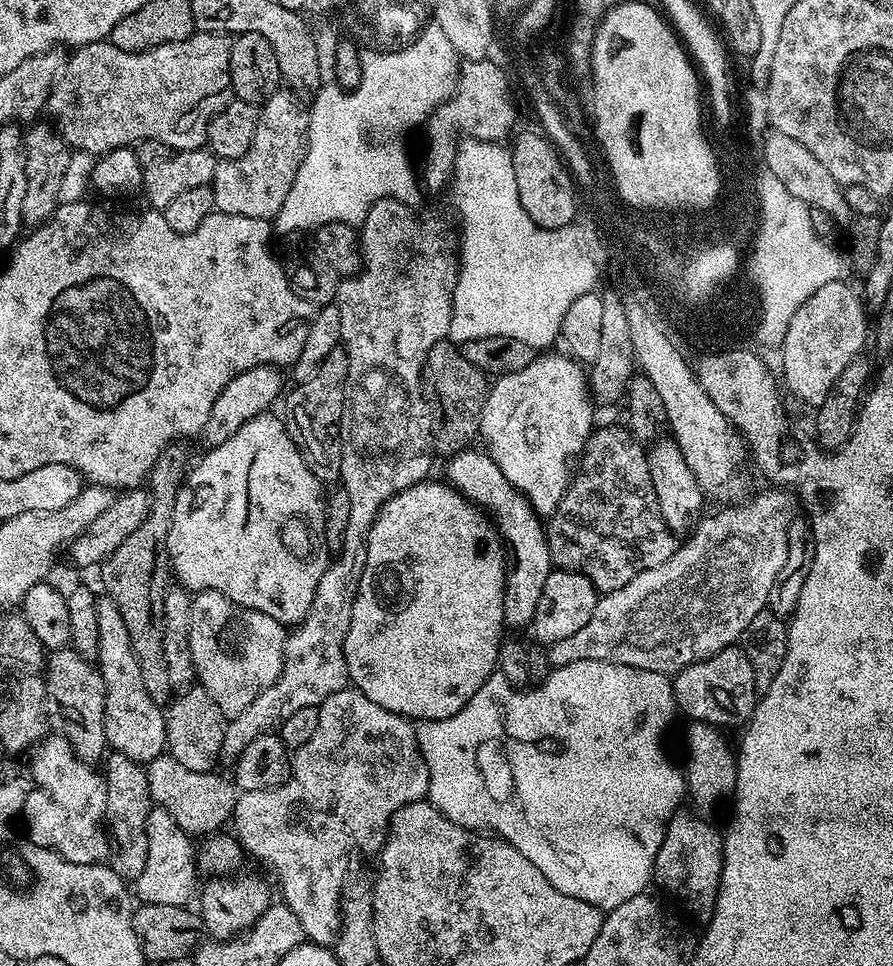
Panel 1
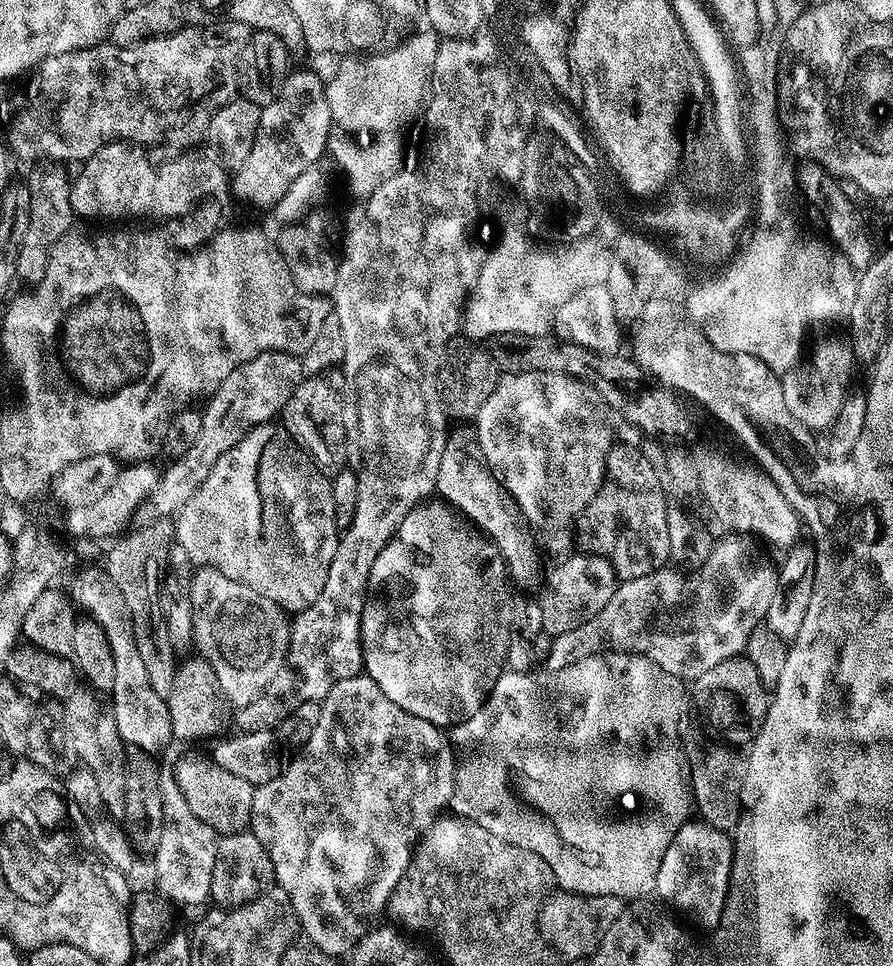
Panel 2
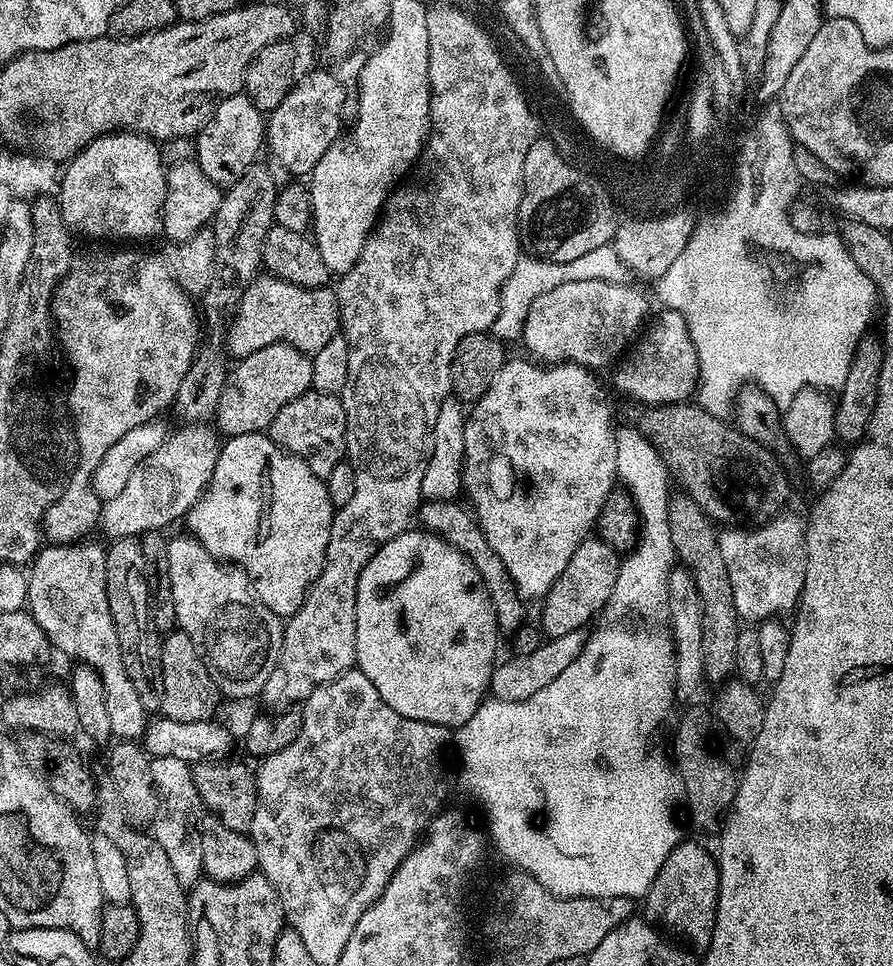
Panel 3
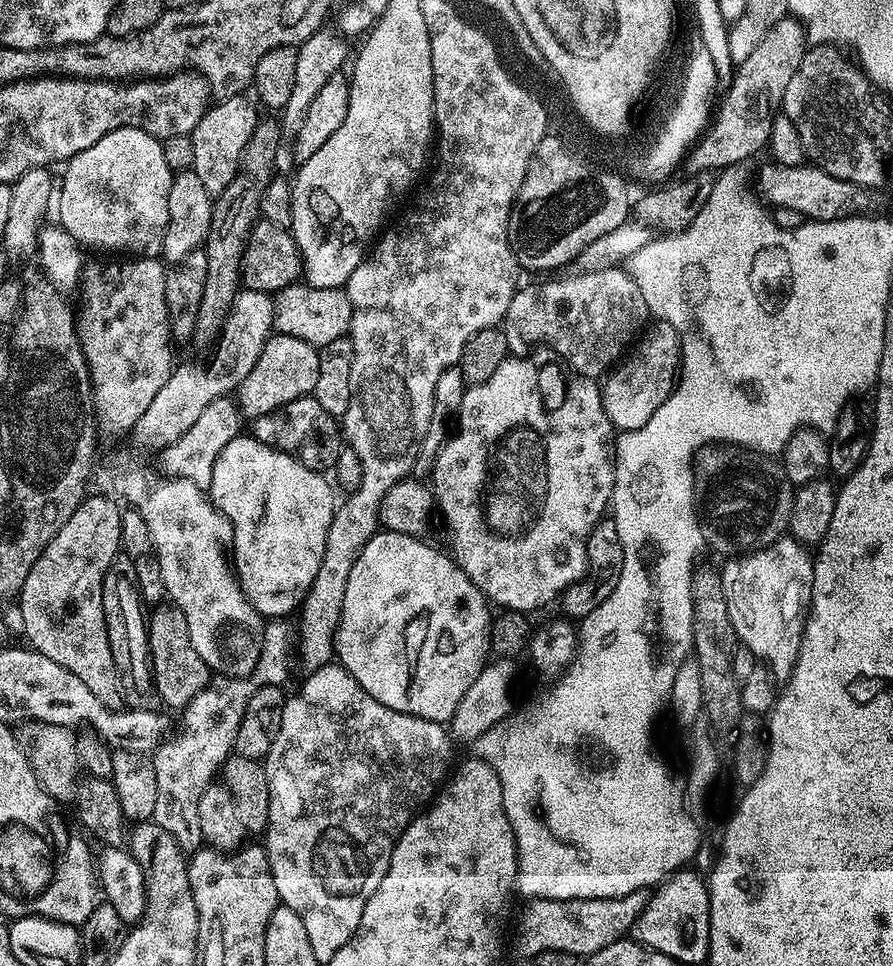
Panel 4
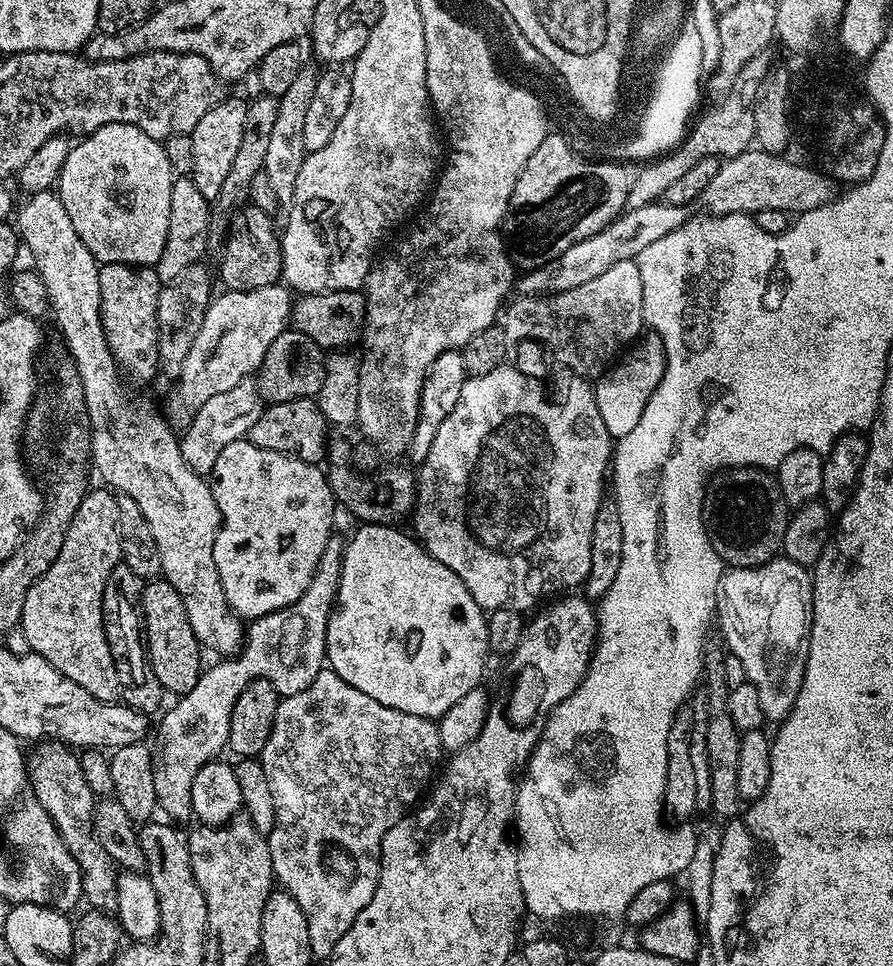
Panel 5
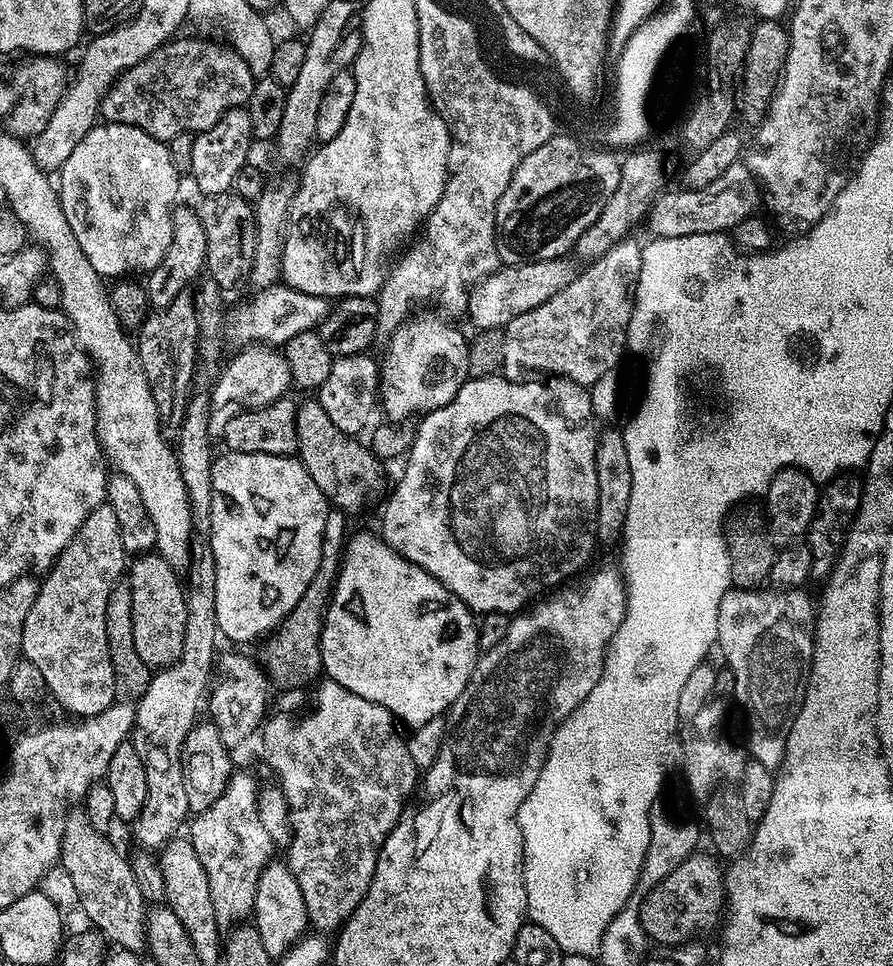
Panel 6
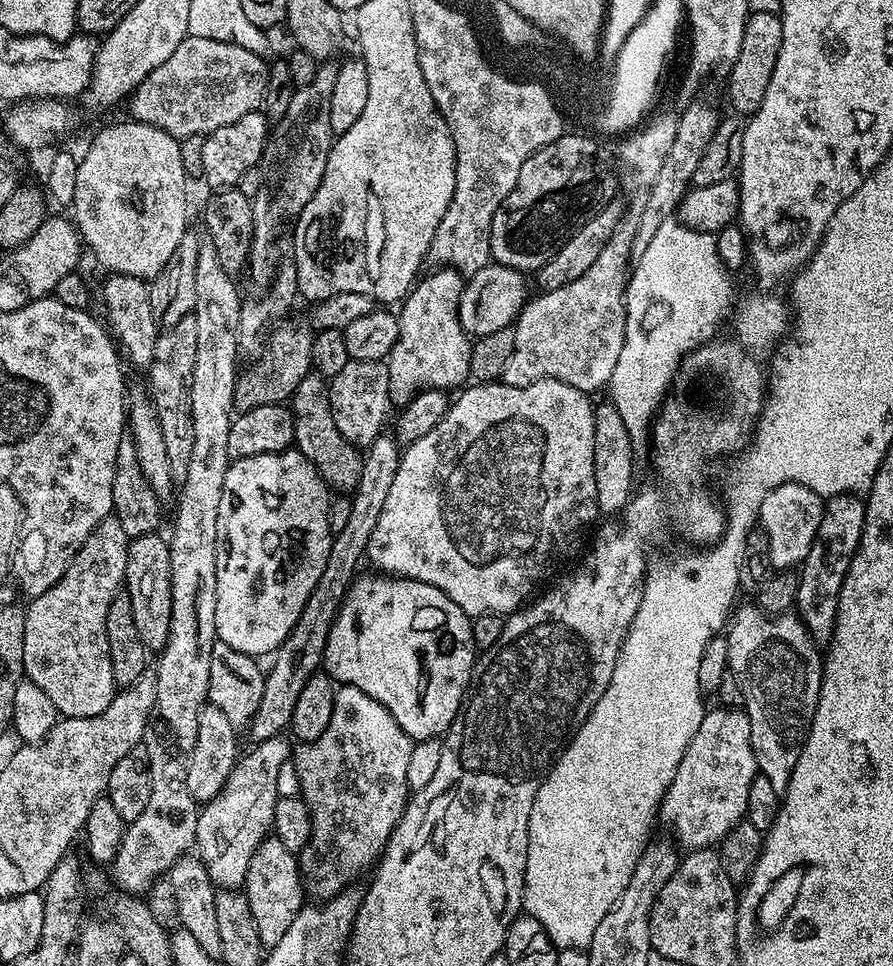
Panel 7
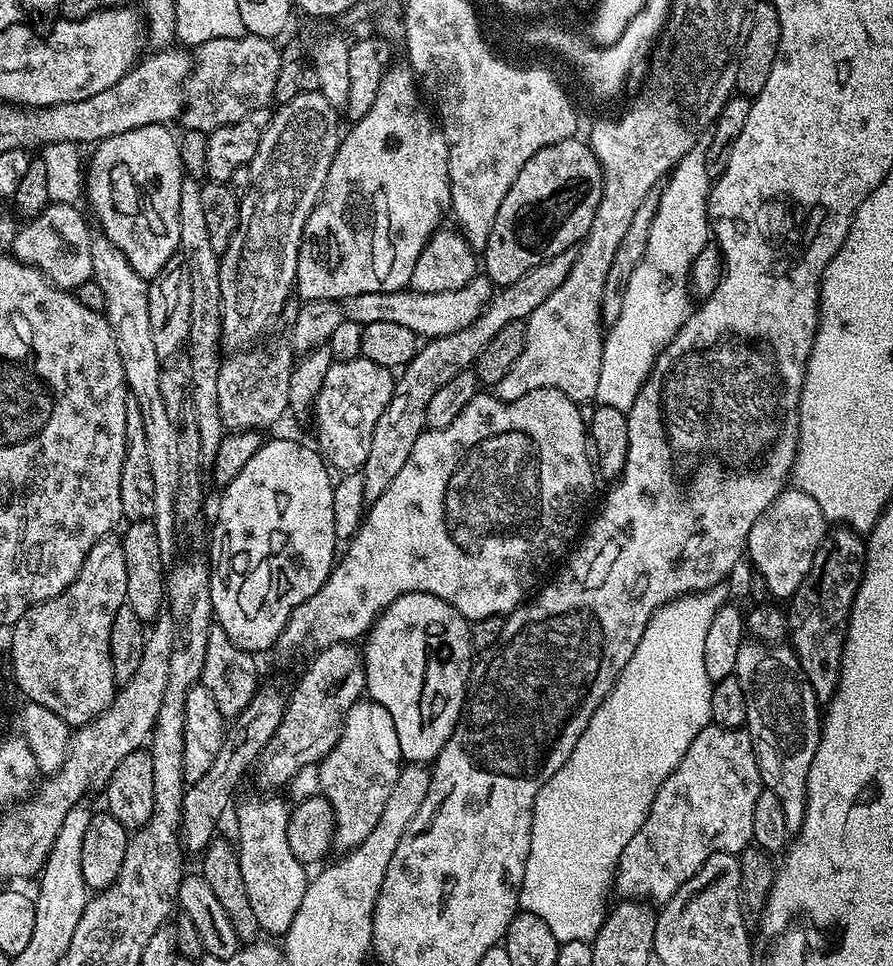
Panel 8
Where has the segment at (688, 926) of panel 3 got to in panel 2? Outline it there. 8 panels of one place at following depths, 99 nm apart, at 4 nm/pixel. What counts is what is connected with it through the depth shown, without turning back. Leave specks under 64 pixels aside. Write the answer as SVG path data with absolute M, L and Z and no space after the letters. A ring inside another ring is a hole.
M703 822L681 826L670 846L666 846L666 854L662 854L655 895L660 895L670 907L685 912L707 930L715 930L720 925L732 873L732 841L733 837L727 831Z

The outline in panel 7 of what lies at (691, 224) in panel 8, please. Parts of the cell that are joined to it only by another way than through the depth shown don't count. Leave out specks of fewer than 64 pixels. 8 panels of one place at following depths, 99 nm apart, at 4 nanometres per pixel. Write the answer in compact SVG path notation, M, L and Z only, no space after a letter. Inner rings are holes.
M669 218L662 226L658 226L658 234L654 234L646 254L642 254L642 258L635 261L631 269L628 287L624 290L626 336L622 342L622 354L618 354L618 366L614 366L614 374L610 374L606 392L612 395L609 396L610 402L618 414L622 414L626 430L630 430L633 449L649 447L653 419L668 395L668 385L676 373L677 364L688 353L713 339L717 335L716 327L723 320L725 323L726 317L733 311L733 273L720 260L716 241L717 237L711 232L699 232Z

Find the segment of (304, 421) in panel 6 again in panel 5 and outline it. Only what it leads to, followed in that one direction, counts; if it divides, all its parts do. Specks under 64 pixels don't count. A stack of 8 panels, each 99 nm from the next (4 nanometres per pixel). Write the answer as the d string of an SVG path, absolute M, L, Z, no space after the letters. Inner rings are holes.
M333 439L328 446L326 475L332 495L357 516L357 521L365 524L399 525L399 520L407 521L413 508L418 504L418 480L404 468L384 468L373 476L363 476L359 467L352 463L352 449L349 441Z

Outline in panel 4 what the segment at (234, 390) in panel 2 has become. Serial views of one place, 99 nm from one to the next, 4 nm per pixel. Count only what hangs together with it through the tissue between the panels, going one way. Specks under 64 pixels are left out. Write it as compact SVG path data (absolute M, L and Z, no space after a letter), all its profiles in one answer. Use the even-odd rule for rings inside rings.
M279 334L269 336L262 354L258 354L258 362L254 362L254 370L250 370L240 383L238 407L241 413L255 418L270 414L270 410L278 410L278 406L286 406L286 402L294 402L294 398L311 396L314 386L318 386L319 361L320 353L310 342Z

